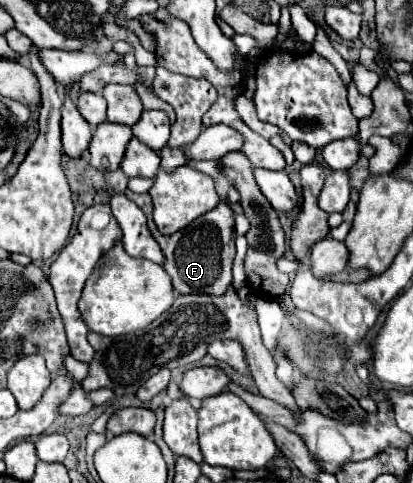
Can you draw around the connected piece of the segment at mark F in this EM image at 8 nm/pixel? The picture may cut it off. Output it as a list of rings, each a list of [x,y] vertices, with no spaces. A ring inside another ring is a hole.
[[[126,191],[126,197],[132,199],[148,217],[148,227],[154,239],[160,243],[162,253],[166,257],[164,269],[172,279],[172,285],[178,293],[210,293],[224,295],[226,287],[232,283],[232,261],[234,261],[234,211],[226,201],[220,201],[212,211],[194,219],[188,227],[176,231],[174,235],[162,235],[154,225],[152,217],[152,201],[150,195],[138,195]]]

